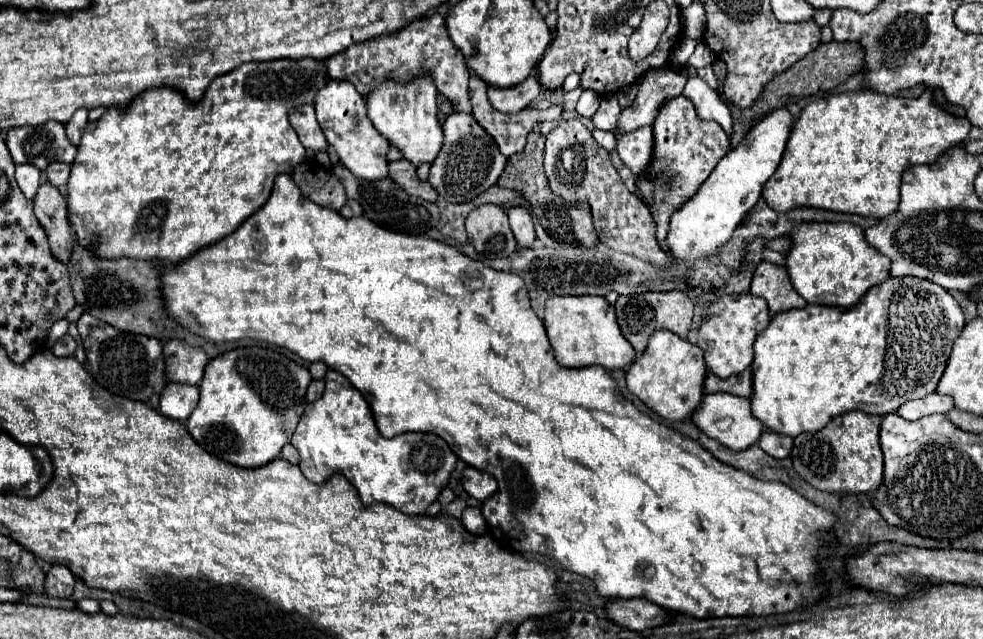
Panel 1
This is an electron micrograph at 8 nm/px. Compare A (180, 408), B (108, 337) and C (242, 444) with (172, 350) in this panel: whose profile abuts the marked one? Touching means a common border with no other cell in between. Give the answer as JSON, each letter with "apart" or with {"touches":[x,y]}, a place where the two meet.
{"A":{"touches":[183,383]},"B":{"touches":[165,362]},"C":{"touches":[203,371]}}

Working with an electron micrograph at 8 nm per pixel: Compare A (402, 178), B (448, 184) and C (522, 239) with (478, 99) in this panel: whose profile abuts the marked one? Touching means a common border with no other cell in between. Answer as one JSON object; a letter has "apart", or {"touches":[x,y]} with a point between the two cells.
{"A":"apart","B":{"touches":[488,135]},"C":"apart"}

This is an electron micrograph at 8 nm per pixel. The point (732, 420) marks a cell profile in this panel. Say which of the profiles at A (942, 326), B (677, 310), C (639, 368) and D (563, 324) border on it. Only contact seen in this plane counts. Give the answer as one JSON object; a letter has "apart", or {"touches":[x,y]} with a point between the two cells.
{"A":{"touches":[755,415]},"B":"apart","C":{"touches":[698,406]},"D":"apart"}

